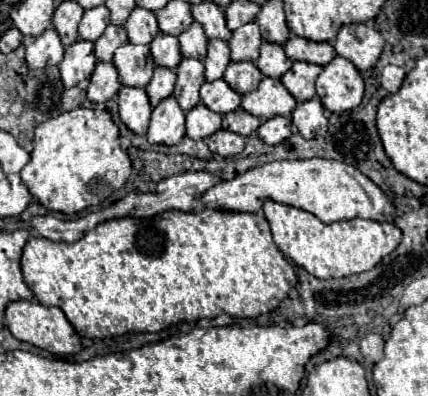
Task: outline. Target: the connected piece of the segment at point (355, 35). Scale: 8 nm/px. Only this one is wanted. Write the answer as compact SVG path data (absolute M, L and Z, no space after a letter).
M364 23L344 25L336 37L334 49L340 57L352 61L358 71L366 71L376 65L384 49L384 37Z

